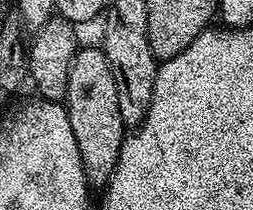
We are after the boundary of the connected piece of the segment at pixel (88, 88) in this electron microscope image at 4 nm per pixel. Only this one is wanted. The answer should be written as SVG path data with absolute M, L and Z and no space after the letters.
M79 47L68 74L64 103L72 122L72 134L76 134L76 146L80 146L80 162L84 166L87 185L94 190L105 189L122 153L124 125L120 118L120 102L116 102L116 82L101 47Z

